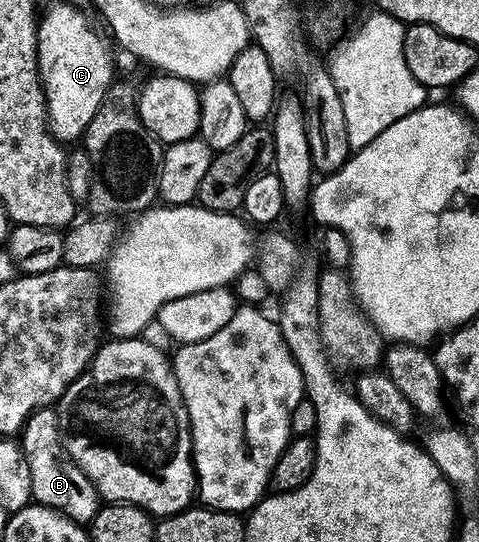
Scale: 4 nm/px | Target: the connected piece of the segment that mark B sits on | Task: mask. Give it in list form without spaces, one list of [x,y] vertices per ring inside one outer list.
[[[53,409],[38,411],[30,418],[29,425],[20,436],[22,450],[28,456],[29,467],[32,468],[34,502],[45,510],[54,510],[71,518],[73,522],[93,524],[99,518],[104,499],[71,456],[63,419],[61,422],[54,413]]]

